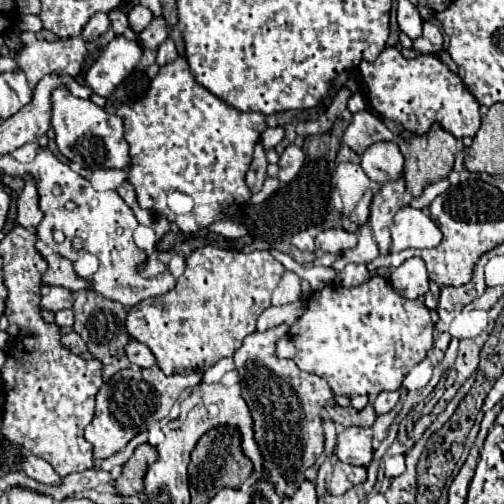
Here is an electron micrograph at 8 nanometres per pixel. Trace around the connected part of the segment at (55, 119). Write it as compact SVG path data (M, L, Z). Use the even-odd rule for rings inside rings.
M58 87L52 93L52 129L56 131L58 151L84 169L128 169L130 165L130 147L124 139L122 119L88 99L74 97L66 87Z

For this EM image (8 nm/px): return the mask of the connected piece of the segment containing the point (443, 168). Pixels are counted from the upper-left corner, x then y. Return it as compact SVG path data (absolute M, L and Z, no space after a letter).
M434 125L428 135L414 135L414 133L408 133L404 131L400 137L398 137L398 147L400 147L400 153L404 155L404 179L406 179L406 191L412 195L412 197L420 197L422 191L430 185L430 183L436 183L444 177L448 177L448 173L452 171L454 167L454 157L464 149L462 141L458 137L454 137L452 133L448 131L442 131L440 125Z

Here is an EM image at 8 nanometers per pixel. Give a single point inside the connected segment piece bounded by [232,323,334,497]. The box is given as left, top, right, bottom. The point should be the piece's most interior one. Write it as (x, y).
(286, 404)

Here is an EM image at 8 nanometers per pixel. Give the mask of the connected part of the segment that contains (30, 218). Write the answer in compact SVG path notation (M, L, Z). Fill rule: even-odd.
M26 179L24 191L18 197L18 219L20 225L24 227L38 227L40 223L40 209L38 209L38 199L36 199L36 187L32 187L32 179Z

